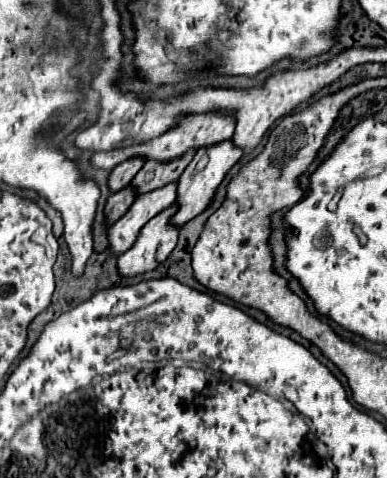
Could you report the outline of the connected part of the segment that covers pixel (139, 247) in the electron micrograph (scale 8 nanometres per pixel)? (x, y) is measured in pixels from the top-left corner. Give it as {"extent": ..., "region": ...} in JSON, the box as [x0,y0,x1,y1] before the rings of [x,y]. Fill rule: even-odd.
{"extent":[118,203,178,277],"region":[[[174,203],[140,229],[136,243],[118,257],[120,275],[132,277],[152,271],[172,253],[178,241],[178,227],[172,223],[176,211],[178,207]]]}

